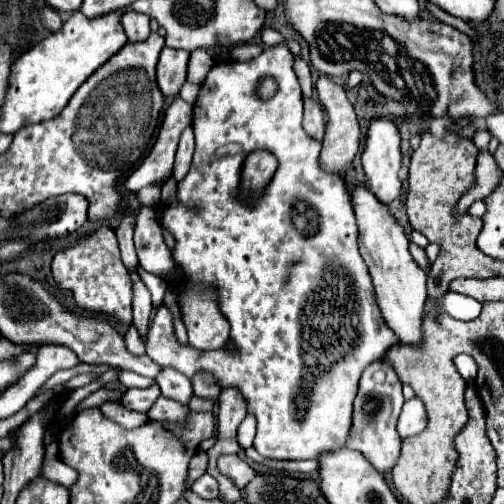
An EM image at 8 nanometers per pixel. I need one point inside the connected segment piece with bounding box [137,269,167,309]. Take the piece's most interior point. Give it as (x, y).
(157, 288)

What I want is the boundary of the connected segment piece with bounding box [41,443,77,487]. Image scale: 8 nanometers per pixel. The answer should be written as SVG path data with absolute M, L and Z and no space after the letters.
M55 443L47 445L43 467L41 467L41 477L45 477L47 481L53 481L53 483L59 483L63 487L71 487L77 479L77 473L71 471L69 465L65 465L63 461L57 459L57 445Z

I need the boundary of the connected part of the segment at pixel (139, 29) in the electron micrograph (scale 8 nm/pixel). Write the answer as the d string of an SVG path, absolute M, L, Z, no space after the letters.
M133 9L125 11L121 15L121 25L125 29L125 35L129 41L141 41L141 39L147 39L151 29L149 29L149 17L143 15L143 13L137 13Z

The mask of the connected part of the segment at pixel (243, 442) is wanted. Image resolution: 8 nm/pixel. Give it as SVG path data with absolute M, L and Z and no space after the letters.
M245 417L243 423L237 429L237 441L241 445L241 449L249 449L253 445L253 437L255 437L255 417Z

